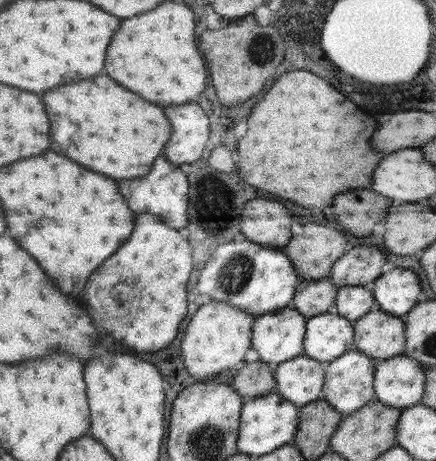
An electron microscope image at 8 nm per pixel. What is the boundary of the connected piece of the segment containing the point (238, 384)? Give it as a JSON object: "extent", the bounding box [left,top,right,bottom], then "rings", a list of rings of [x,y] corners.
{"extent":[231,360,275,400],"rings":[[[259,360],[245,363],[233,377],[231,387],[244,400],[265,395],[275,387],[272,371],[271,366]]]}

